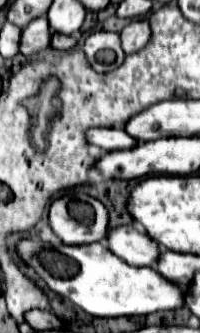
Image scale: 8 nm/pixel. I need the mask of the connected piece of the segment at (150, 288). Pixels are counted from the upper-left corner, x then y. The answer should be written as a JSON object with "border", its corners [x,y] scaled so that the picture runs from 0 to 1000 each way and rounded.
{"border":[[[485,724],[445,736],[295,736],[295,760],[365,778],[355,838],[265,832],[205,796],[165,796],[175,820],[225,844],[225,856],[315,898],[405,922],[465,952],[605,952],[605,946],[745,946],[775,934],[845,934],[915,916],[915,874],[775,820],[755,802],[655,802],[615,778],[535,754],[535,736]]]}

